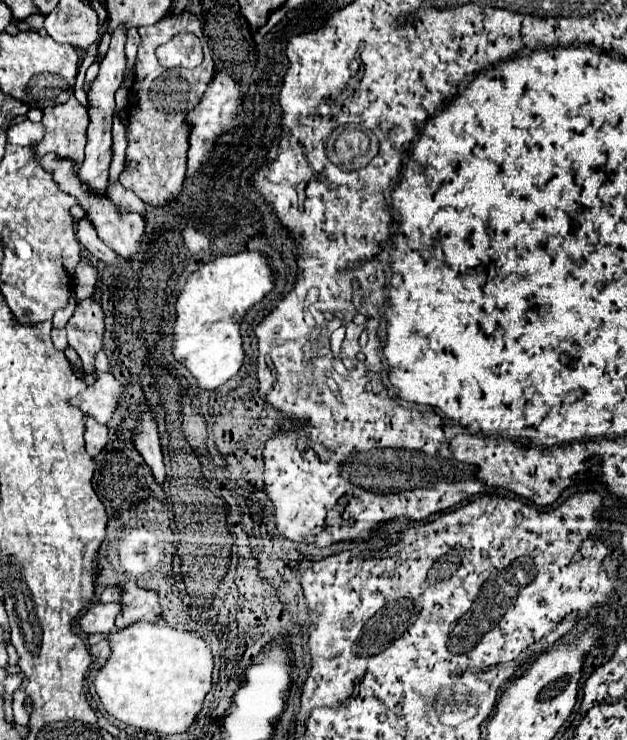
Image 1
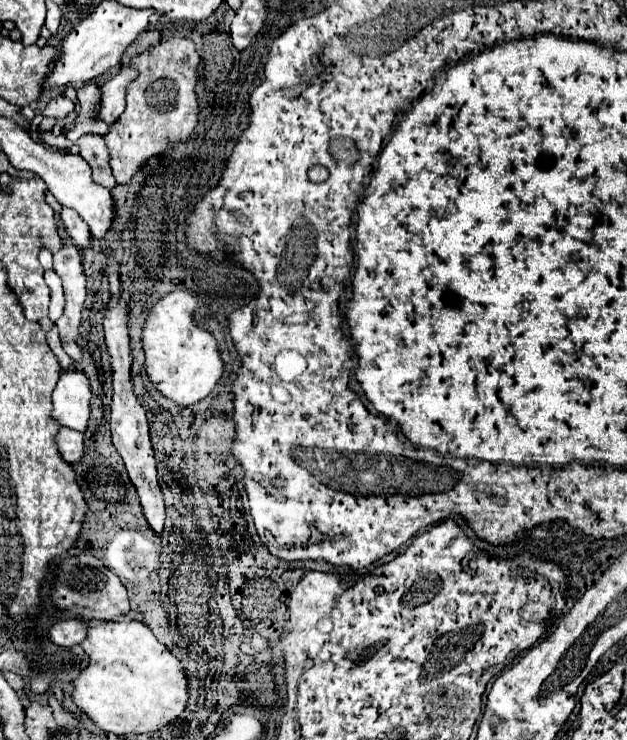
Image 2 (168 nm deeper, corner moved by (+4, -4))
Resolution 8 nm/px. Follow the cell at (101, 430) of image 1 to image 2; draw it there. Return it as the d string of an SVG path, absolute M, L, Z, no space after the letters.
M60 427L56 435L56 445L58 453L62 455L62 459L66 459L66 463L76 463L84 455L84 435L80 431Z

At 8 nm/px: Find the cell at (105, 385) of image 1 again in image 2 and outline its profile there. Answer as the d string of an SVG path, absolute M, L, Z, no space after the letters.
M66 371L60 375L52 393L50 417L62 427L86 431L90 417L90 383L80 371Z

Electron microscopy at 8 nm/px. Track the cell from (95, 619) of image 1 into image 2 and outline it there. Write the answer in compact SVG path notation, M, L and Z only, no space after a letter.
M66 619L66 621L58 621L50 627L48 639L60 647L72 647L72 645L82 643L82 639L86 637L86 631L88 631L86 621Z

